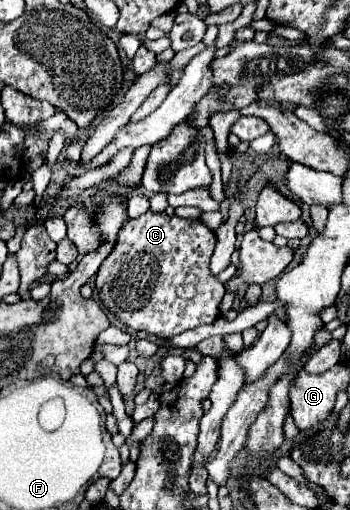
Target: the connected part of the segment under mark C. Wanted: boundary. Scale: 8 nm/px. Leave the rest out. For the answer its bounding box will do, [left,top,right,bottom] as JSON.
[95,212,225,338]

